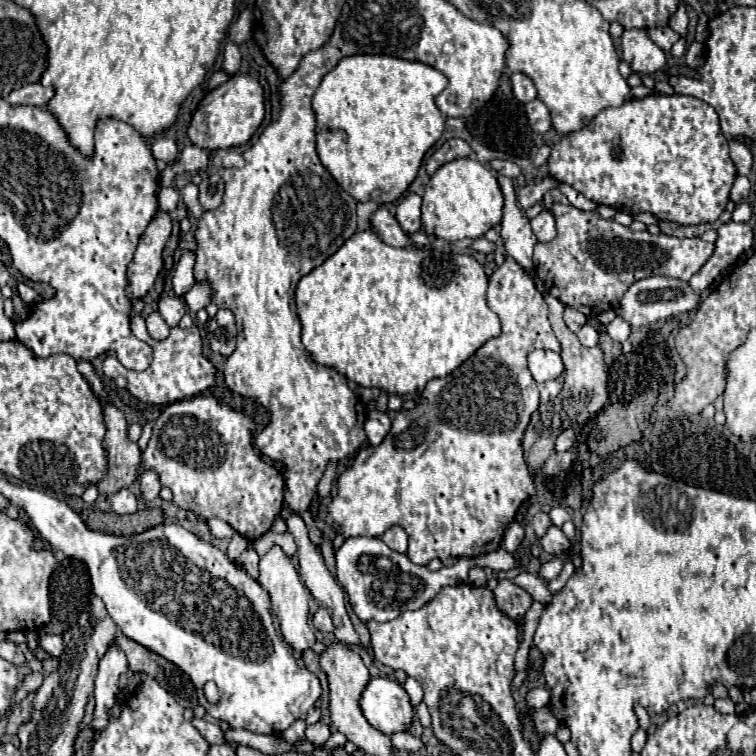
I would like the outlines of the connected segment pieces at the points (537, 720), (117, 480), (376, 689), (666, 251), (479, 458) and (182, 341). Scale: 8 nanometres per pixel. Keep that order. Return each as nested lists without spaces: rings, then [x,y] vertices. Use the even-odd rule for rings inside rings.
[[[544,707],[544,709],[540,709],[540,711],[536,711],[536,715],[532,717],[534,719],[534,727],[536,727],[536,731],[538,731],[538,735],[540,735],[540,739],[544,737],[544,735],[554,735],[556,733],[556,729],[558,729],[558,719],[548,711],[548,707]]]
[[[104,405],[104,421],[108,427],[106,439],[104,439],[104,447],[108,451],[108,477],[98,483],[98,491],[102,495],[114,495],[116,491],[130,487],[134,483],[134,479],[138,477],[138,473],[140,473],[140,449],[126,435],[128,423],[126,423],[122,411],[118,411],[114,405]]]
[[[384,677],[368,681],[360,697],[360,709],[366,721],[384,735],[404,731],[414,719],[414,709],[404,687]]]
[[[552,203],[550,211],[556,219],[558,235],[550,243],[536,243],[536,275],[544,281],[550,295],[586,317],[618,309],[622,295],[638,279],[662,275],[690,281],[690,277],[696,275],[714,253],[714,245],[702,241],[700,237],[678,239],[652,235],[648,231],[632,231],[614,219],[602,219],[598,211],[582,211],[574,205]]]
[[[508,259],[494,269],[494,273],[490,275],[488,279],[488,307],[500,317],[500,323],[502,323],[502,333],[490,341],[486,341],[472,357],[468,357],[458,369],[454,369],[448,377],[440,377],[440,379],[430,379],[422,391],[422,399],[420,403],[410,409],[410,411],[404,411],[400,409],[398,415],[394,417],[392,421],[392,429],[390,433],[386,435],[386,439],[372,447],[362,447],[360,453],[354,457],[354,463],[350,469],[346,469],[340,477],[338,477],[338,495],[332,499],[332,503],[328,505],[328,521],[336,527],[338,533],[342,533],[344,537],[356,537],[356,535],[364,535],[364,537],[380,537],[390,525],[400,525],[406,535],[408,535],[408,559],[414,561],[416,565],[428,565],[434,557],[438,559],[448,559],[448,557],[478,557],[478,555],[484,555],[484,553],[490,553],[494,549],[500,547],[502,543],[502,535],[506,531],[506,527],[514,521],[516,517],[516,511],[518,507],[536,495],[536,489],[534,489],[534,483],[532,483],[532,477],[530,477],[530,471],[528,471],[528,463],[526,463],[526,457],[524,457],[524,451],[522,451],[522,437],[524,437],[524,431],[528,427],[528,421],[530,421],[530,415],[538,409],[538,389],[534,385],[534,379],[528,371],[528,365],[526,365],[526,357],[528,353],[532,353],[536,347],[542,347],[542,349],[552,349],[552,351],[560,351],[560,343],[558,339],[554,337],[552,329],[550,329],[550,323],[548,323],[548,307],[544,303],[544,297],[540,295],[540,291],[536,289],[532,277],[514,261],[514,259]]]
[[[136,315],[132,321],[132,333],[146,341],[152,349],[154,349],[154,359],[152,365],[146,371],[130,371],[126,367],[122,367],[118,361],[114,365],[108,367],[108,359],[104,359],[104,375],[110,379],[116,377],[126,377],[128,381],[128,391],[140,399],[142,403],[150,403],[150,405],[168,405],[174,401],[182,401],[182,399],[190,399],[194,395],[200,395],[202,391],[210,389],[214,385],[214,365],[202,355],[202,339],[200,339],[200,331],[196,325],[188,327],[188,329],[180,329],[180,327],[172,327],[170,335],[162,341],[152,339],[146,333],[146,325],[144,325],[144,317]]]

